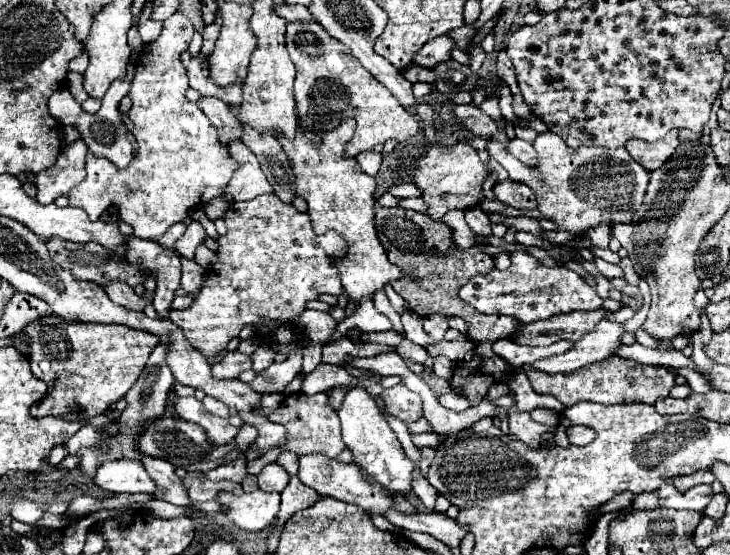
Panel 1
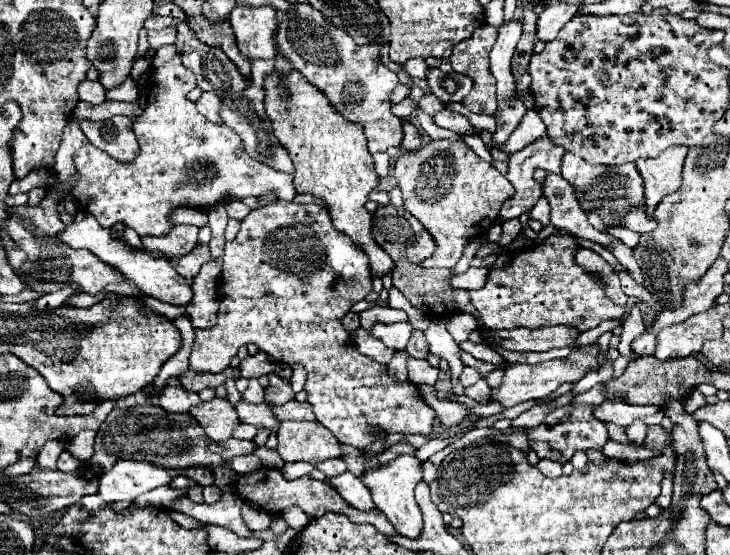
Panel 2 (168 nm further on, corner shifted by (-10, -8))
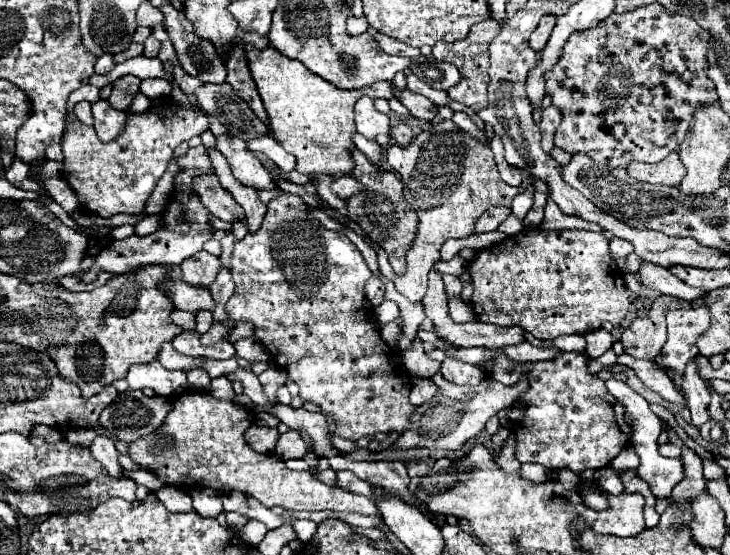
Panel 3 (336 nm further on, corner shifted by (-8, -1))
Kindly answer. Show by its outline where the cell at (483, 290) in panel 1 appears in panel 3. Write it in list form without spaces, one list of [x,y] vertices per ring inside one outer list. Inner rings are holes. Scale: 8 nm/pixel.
[[[584,229],[520,231],[478,251],[474,261],[470,261],[470,277],[474,285],[470,305],[480,321],[494,325],[520,325],[536,339],[556,339],[570,333],[584,335],[600,329],[604,321],[618,325],[630,309],[630,295],[624,285],[622,271],[608,255],[608,239]]]

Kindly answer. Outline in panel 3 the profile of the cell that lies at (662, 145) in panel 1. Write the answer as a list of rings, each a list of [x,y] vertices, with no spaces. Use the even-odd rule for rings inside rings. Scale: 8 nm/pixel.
[[[672,151],[666,159],[660,163],[640,163],[634,161],[628,165],[628,173],[644,183],[654,183],[654,185],[670,185],[678,187],[680,181],[684,179],[686,171],[682,167],[682,161],[678,159],[678,151]]]

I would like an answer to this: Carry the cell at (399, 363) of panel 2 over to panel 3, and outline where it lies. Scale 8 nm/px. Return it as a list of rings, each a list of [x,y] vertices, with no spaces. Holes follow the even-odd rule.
[[[380,274],[381,280],[386,285],[386,293],[384,293],[384,299],[390,299],[394,303],[398,303],[400,307],[400,313],[402,313],[402,321],[404,321],[404,327],[402,327],[402,337],[398,339],[398,345],[396,345],[396,351],[404,351],[412,339],[416,337],[418,333],[418,327],[424,319],[424,311],[422,311],[422,305],[420,303],[410,303],[406,297],[402,297],[396,289],[394,289],[394,283]]]

